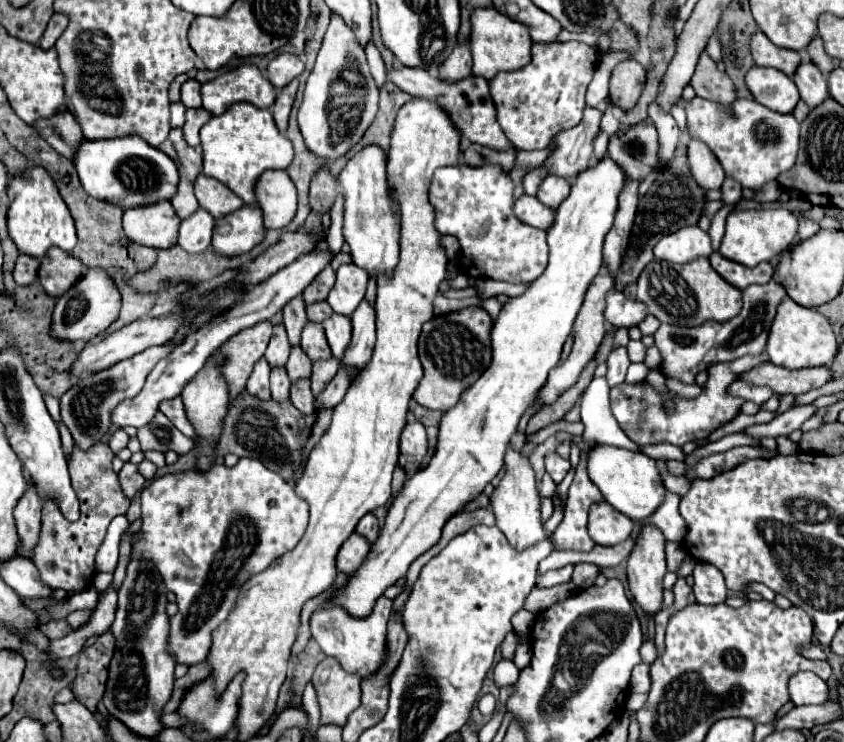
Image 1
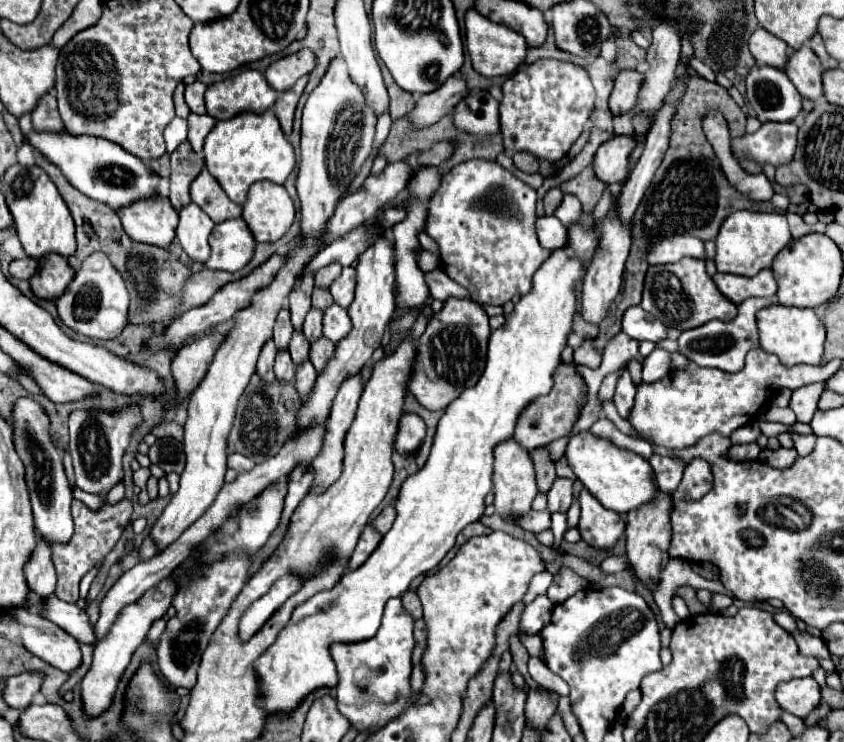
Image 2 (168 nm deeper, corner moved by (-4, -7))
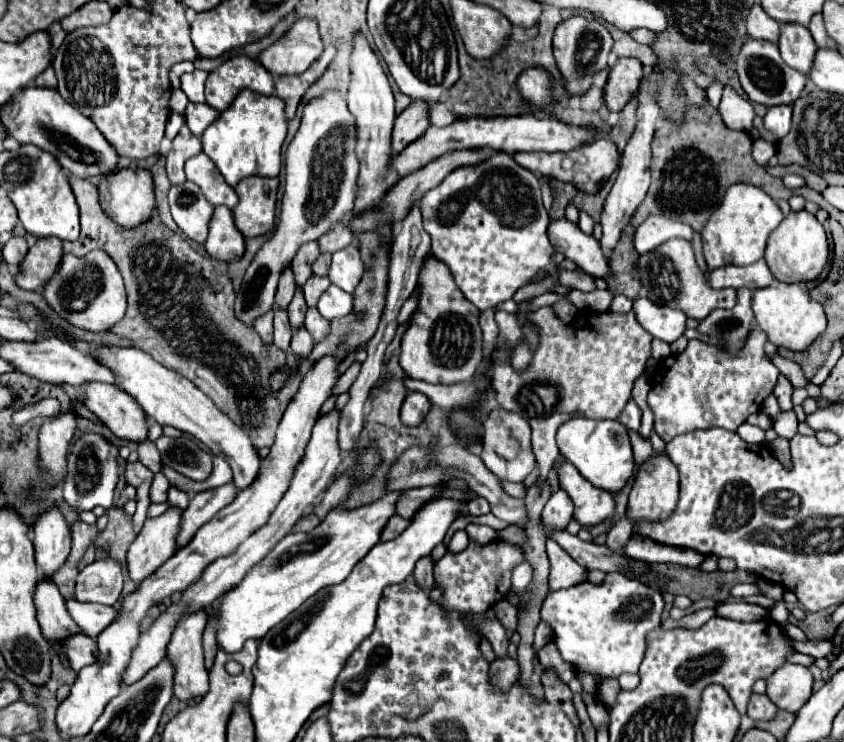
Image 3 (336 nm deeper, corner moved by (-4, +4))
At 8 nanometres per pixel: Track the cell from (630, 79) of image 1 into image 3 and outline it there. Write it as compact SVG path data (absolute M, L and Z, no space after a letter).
M618 59L604 87L604 99L608 109L622 111L622 107L636 93L640 79L642 79L642 63L638 59Z

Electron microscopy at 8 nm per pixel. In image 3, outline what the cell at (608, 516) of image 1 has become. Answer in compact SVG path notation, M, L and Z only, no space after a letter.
M564 461L558 469L560 473L560 487L572 497L574 501L574 519L582 527L594 527L614 515L614 497L608 491L592 487L590 481L586 481L580 471Z

